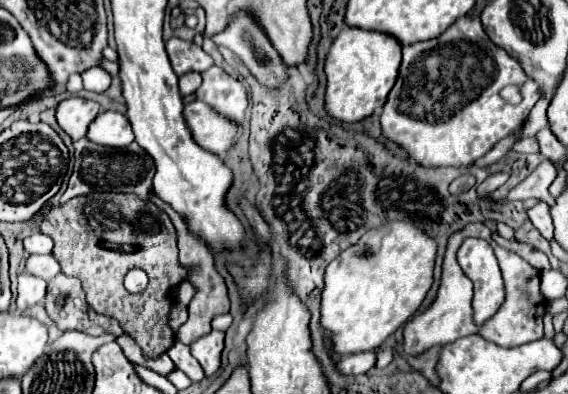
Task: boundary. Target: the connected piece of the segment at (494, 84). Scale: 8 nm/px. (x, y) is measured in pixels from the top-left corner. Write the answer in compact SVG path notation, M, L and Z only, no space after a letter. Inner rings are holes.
M460 18L442 36L404 46L398 80L388 94L382 110L382 132L398 142L422 166L468 166L492 150L492 146L512 134L528 118L540 98L540 86L508 56L502 48L490 42L482 30L480 18Z

